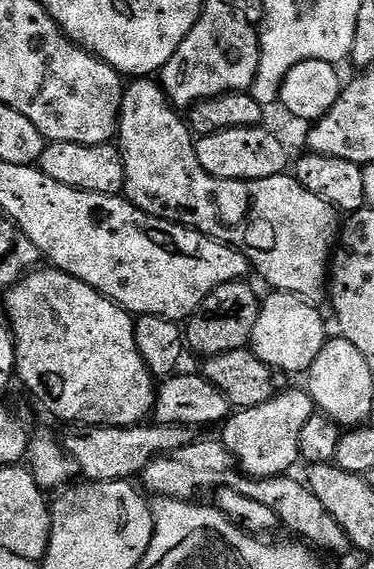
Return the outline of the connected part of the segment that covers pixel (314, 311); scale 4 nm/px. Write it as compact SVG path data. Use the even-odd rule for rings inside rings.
M273 291L268 295L272 296L263 297L258 322L254 322L250 350L277 373L307 373L314 358L318 358L326 339L325 317L320 316L321 309L317 305L309 304L300 296L278 291Z

